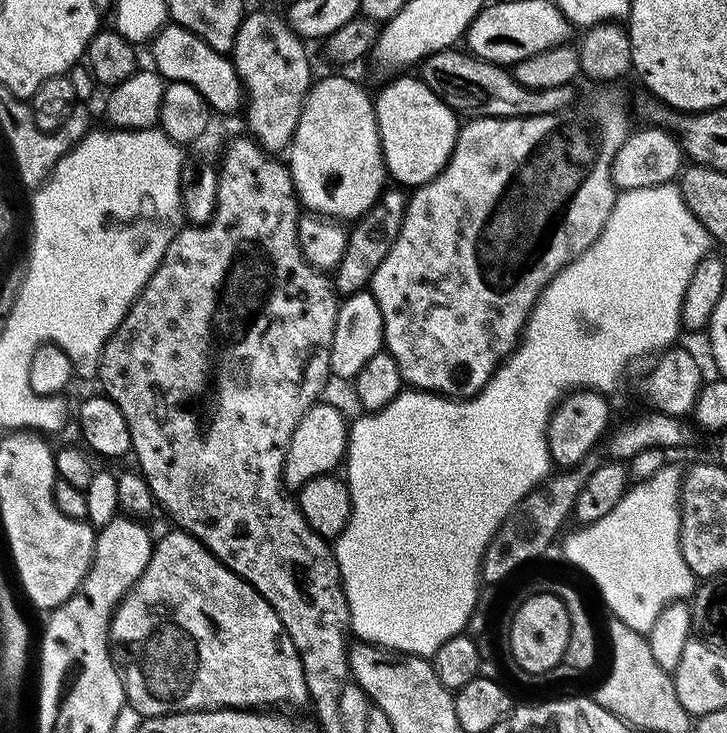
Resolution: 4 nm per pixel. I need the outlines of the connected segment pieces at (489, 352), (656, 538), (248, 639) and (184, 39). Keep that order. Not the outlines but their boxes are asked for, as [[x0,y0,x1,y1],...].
[[370,92,634,398],[564,466,698,633],[126,530,309,717],[150,23,245,113]]

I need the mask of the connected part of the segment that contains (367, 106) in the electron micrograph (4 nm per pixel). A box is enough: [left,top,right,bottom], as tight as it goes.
[286,76,386,222]

